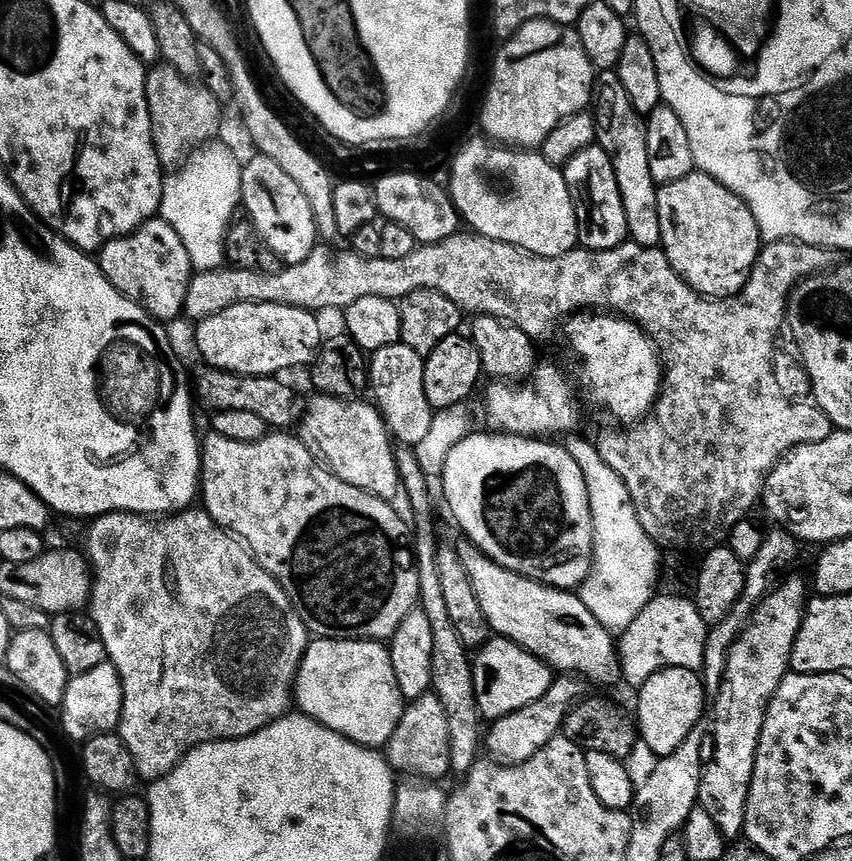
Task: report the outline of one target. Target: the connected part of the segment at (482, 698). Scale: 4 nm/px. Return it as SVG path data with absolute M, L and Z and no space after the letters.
M494 636L487 639L477 652L479 654L477 658L476 656L474 658L472 674L476 694L475 707L483 719L486 717L487 721L493 722L504 716L520 712L526 706L540 700L548 692L552 678L551 675L548 676L547 663L537 655L525 652L519 644L508 638Z

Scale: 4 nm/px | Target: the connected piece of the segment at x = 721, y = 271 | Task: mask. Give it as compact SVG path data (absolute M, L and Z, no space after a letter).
M693 170L667 187L668 208L676 219L676 241L666 248L672 267L705 297L743 293L762 251L760 227L747 204L703 170Z

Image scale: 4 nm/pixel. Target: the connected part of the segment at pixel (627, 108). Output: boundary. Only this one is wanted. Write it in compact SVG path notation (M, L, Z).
M615 75L608 76L604 80L604 89L599 89L598 100L604 103L604 112L612 121L608 124L608 132L612 135L612 148L614 153L614 167L616 169L616 181L620 184L620 195L624 197L624 209L628 211L628 222L630 225L630 236L637 244L643 244L645 248L657 247L660 240L660 216L656 213L656 184L654 179L654 160L648 157L650 152L650 136L640 125L638 112L633 107L633 102L628 96L626 89Z

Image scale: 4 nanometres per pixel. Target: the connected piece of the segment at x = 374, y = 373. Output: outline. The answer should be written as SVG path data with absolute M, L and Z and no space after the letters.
M408 342L382 346L382 350L371 353L367 365L371 399L375 407L383 413L389 433L397 441L405 440L415 446L428 434L434 415L430 402L426 402L423 390L423 370L425 357L419 356Z

